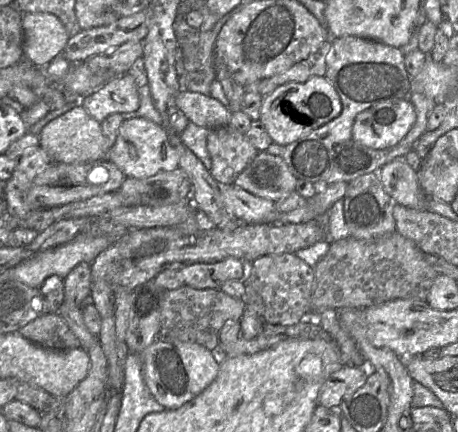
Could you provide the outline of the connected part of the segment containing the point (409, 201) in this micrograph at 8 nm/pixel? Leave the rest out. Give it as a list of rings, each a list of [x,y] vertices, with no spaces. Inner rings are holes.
[[[405,157],[396,158],[374,173],[378,174],[385,192],[396,204],[414,210],[426,209],[429,197],[420,187],[417,172],[405,162]]]

